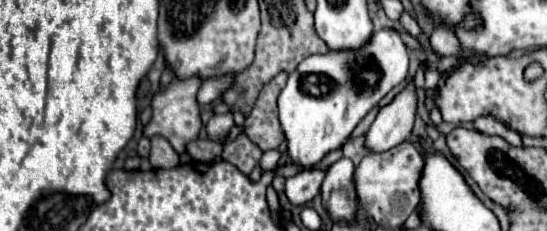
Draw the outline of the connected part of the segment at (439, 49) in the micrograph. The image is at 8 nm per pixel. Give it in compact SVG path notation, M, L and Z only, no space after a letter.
M435 26L431 32L431 46L439 56L459 56L459 40L445 26Z

